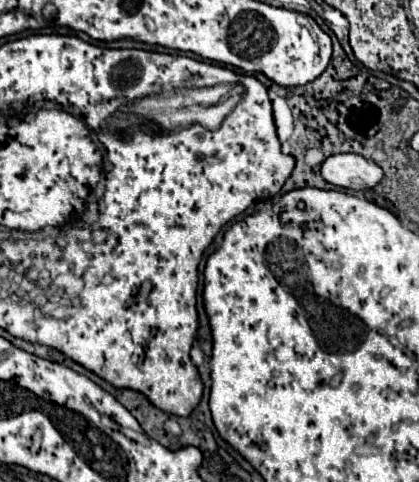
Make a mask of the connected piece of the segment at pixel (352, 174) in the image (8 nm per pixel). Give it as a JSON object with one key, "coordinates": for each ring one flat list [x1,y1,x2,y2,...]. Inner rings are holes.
{"coordinates":[[334,154,322,162,320,174,326,182,346,190,366,190,382,180,382,168,360,154]]}

